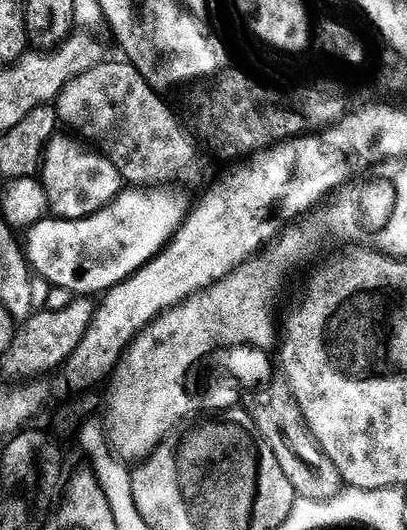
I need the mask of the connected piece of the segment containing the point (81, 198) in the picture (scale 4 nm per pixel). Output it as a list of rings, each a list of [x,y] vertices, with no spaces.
[[[57,134],[48,144],[42,165],[42,183],[57,217],[81,220],[83,216],[92,216],[95,212],[102,211],[108,203],[115,200],[122,191],[122,181],[114,162],[110,162],[103,152],[93,150],[87,143],[68,136]]]

